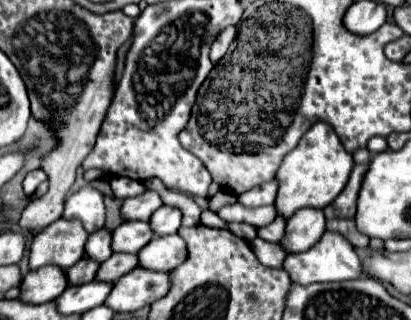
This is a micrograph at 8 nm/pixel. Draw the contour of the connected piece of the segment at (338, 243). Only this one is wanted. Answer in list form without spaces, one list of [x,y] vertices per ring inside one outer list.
[[[326,230],[324,236],[306,252],[288,254],[284,260],[284,270],[292,276],[292,280],[300,286],[310,286],[314,282],[342,282],[342,280],[356,280],[362,276],[362,264],[354,250],[354,246],[340,236],[340,232]]]

